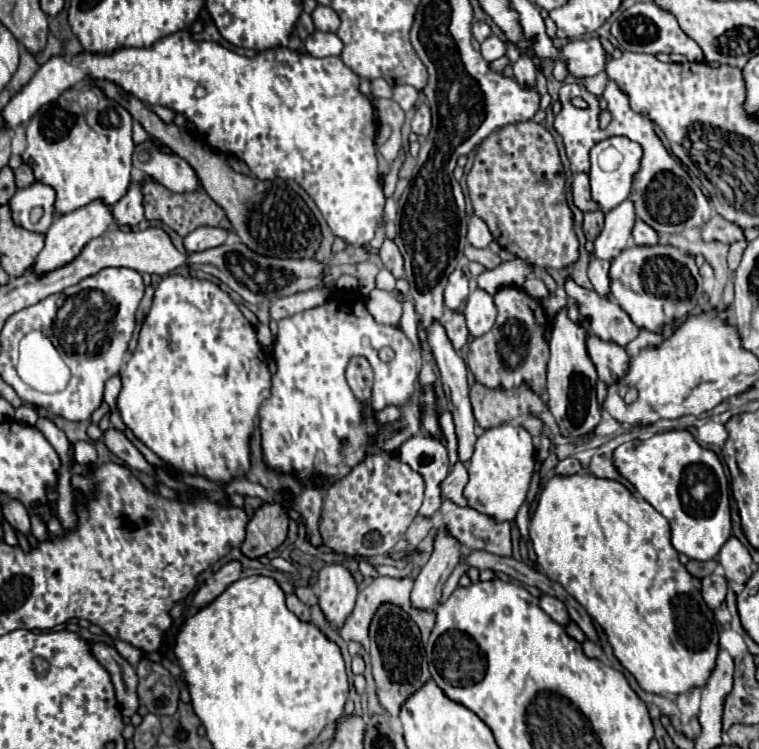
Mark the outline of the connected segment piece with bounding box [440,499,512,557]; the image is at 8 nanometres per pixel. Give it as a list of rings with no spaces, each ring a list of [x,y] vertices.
[[[444,499],[442,503],[442,525],[460,541],[460,545],[470,547],[472,551],[488,551],[494,555],[512,555],[510,523],[496,521],[472,507],[458,507],[452,501]]]

